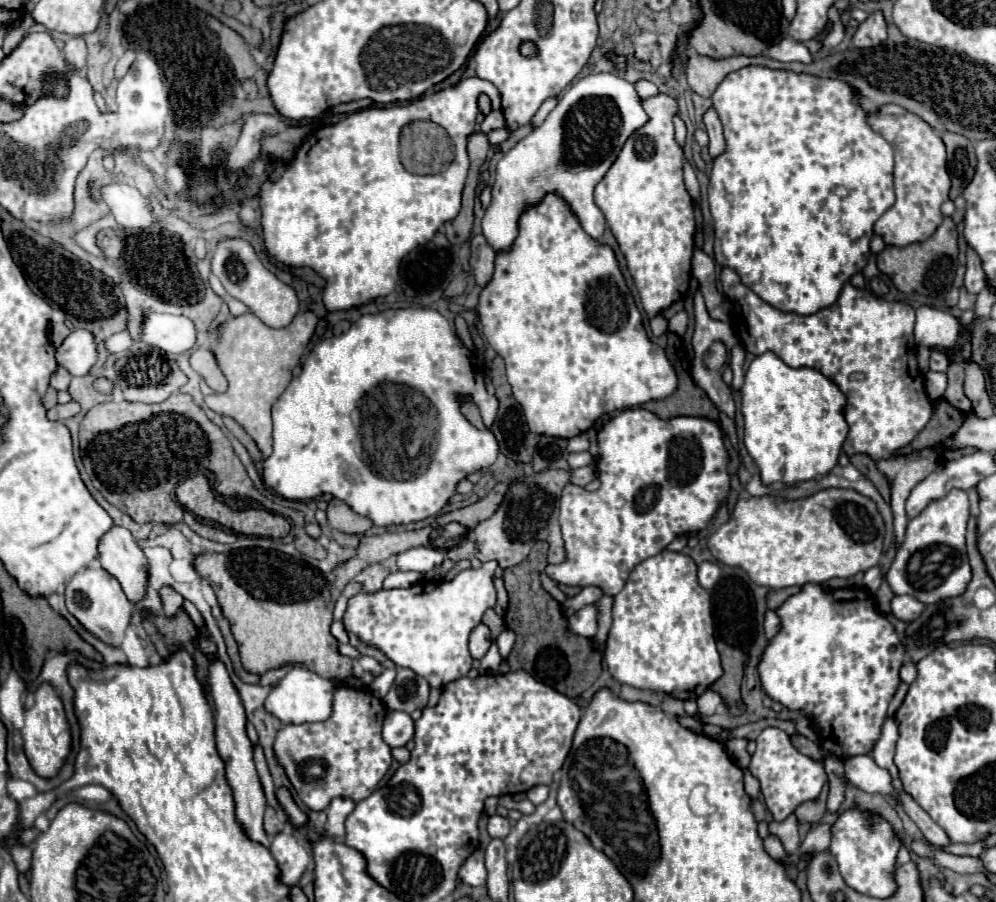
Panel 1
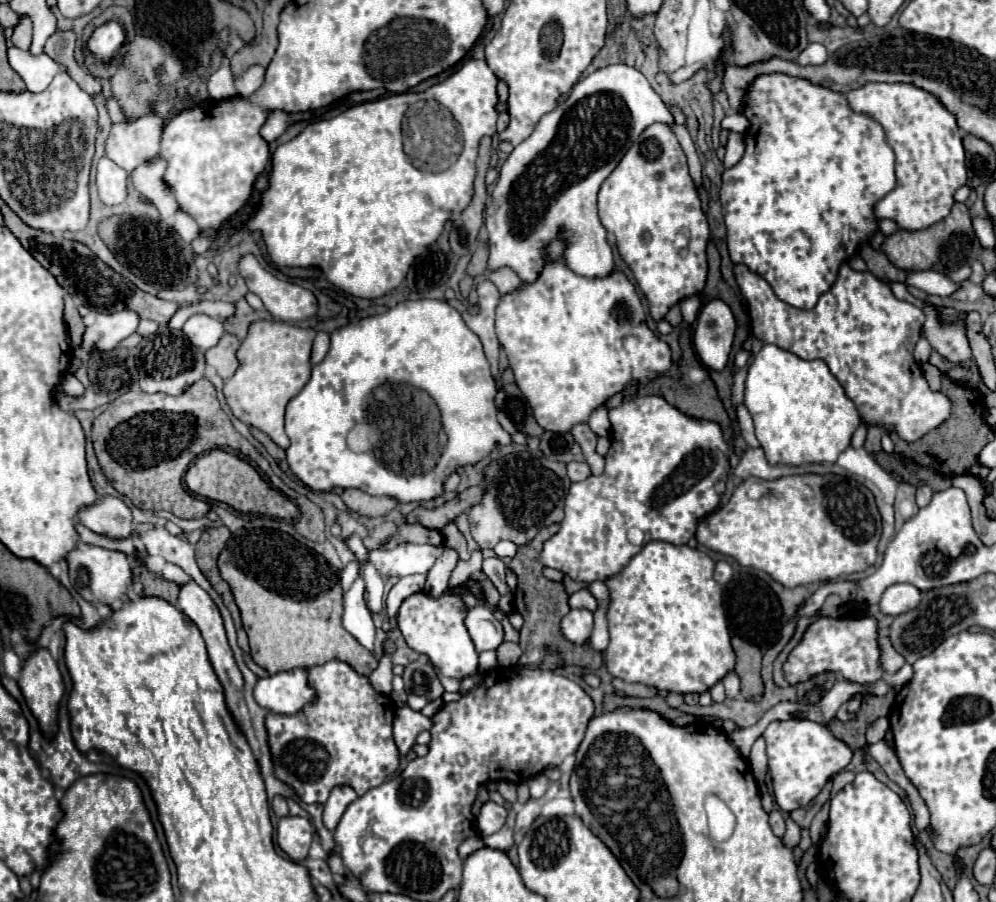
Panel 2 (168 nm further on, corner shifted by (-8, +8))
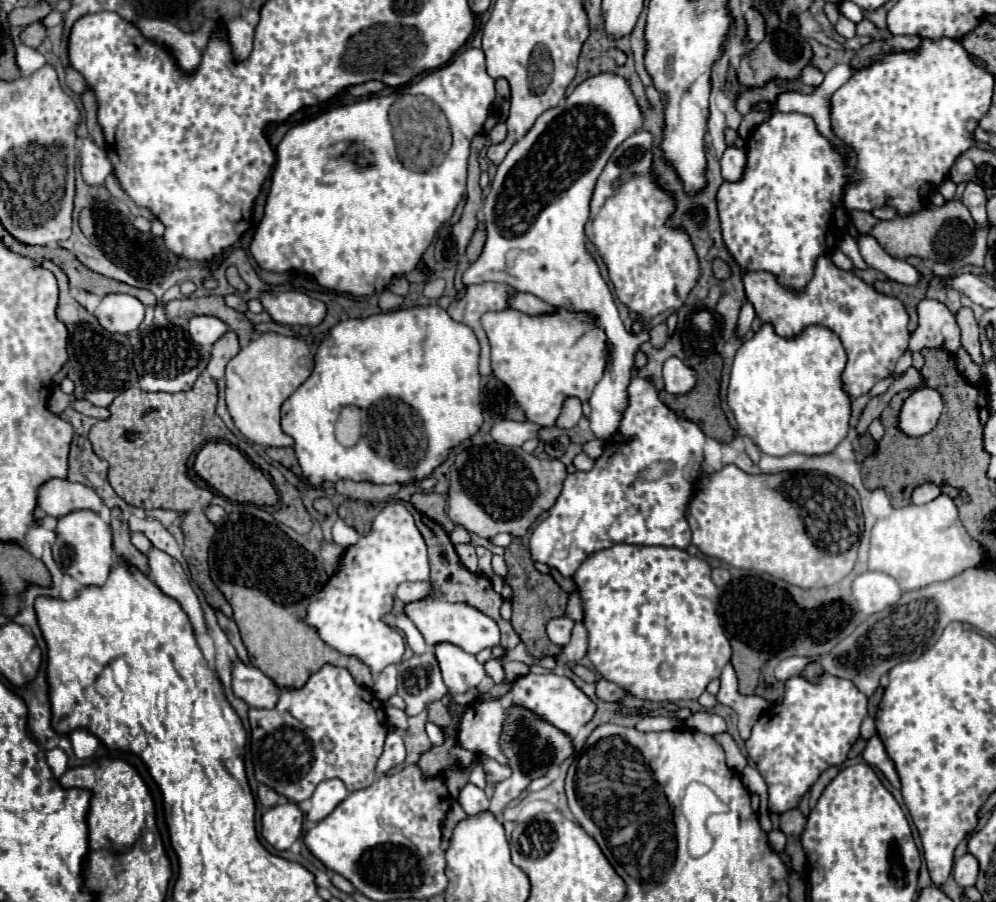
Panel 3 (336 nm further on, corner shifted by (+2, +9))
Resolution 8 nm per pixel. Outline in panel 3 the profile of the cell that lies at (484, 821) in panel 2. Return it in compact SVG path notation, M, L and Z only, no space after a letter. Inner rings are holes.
M465 785L459 795L459 803L467 815L479 815L481 811L489 811L489 799L483 789L475 785Z

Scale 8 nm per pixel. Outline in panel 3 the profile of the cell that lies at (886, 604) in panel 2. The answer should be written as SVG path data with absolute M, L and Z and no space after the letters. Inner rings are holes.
M867 571L853 581L853 595L859 609L865 615L873 615L885 607L895 605L897 599L901 599L903 591L897 587L897 581L893 577Z

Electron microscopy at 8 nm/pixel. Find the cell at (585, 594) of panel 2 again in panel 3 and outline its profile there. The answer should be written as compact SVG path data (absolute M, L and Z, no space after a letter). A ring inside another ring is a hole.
M573 591L569 595L569 603L567 603L567 617L571 617L573 621L581 621L583 619L583 605L581 605L581 597L577 591Z

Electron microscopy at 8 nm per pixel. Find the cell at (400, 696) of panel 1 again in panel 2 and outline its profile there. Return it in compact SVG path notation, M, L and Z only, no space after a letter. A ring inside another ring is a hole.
M423 660L411 662L405 668L403 680L405 680L407 704L409 704L411 710L417 710L417 712L423 710L429 702L441 698L443 692L445 692L445 688L441 686L435 670Z

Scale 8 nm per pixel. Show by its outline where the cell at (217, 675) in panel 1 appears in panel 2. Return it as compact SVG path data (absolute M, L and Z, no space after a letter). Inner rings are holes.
M189 580L187 584L181 584L179 588L179 598L177 598L177 606L197 624L197 628L201 630L201 636L207 644L207 652L209 652L209 660L225 688L225 702L231 710L231 714L237 718L237 698L235 698L235 690L237 688L243 688L243 676L239 676L239 668L233 660L233 652L227 644L227 636L225 636L225 628L223 628L223 620L221 620L221 614L215 606L215 602L209 598L209 594L195 582L195 580Z

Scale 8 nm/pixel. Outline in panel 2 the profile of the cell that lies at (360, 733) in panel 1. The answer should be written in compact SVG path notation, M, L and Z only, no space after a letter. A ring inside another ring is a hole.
M331 660L327 664L311 668L307 684L315 690L315 700L309 702L303 710L293 716L273 712L265 716L275 776L287 786L291 786L305 804L323 804L331 788L339 784L347 784L357 792L357 796L363 796L367 790L383 784L391 774L395 774L395 770L399 768L399 750L393 742L391 732L391 724L395 718L395 702L389 696L379 694L369 684L367 676L361 676L341 660Z

